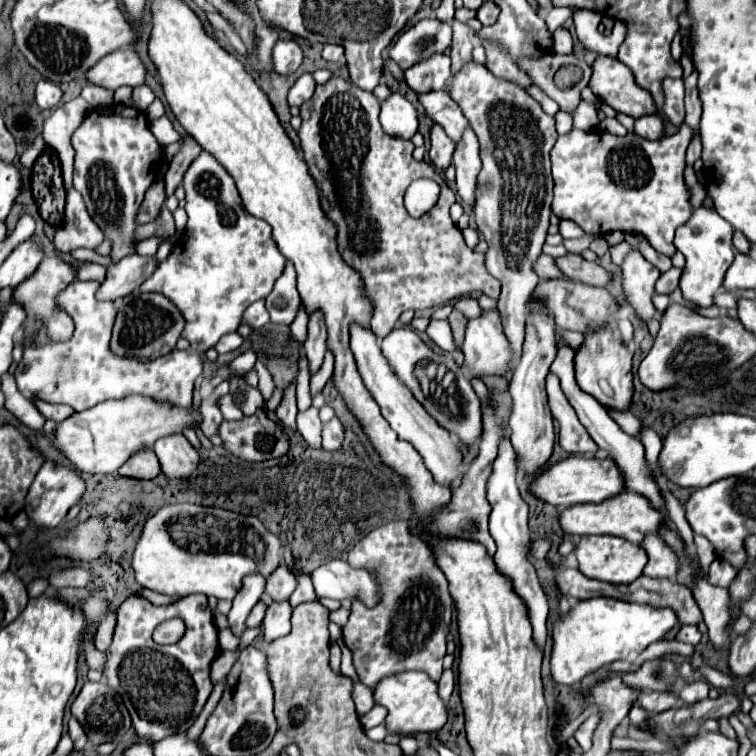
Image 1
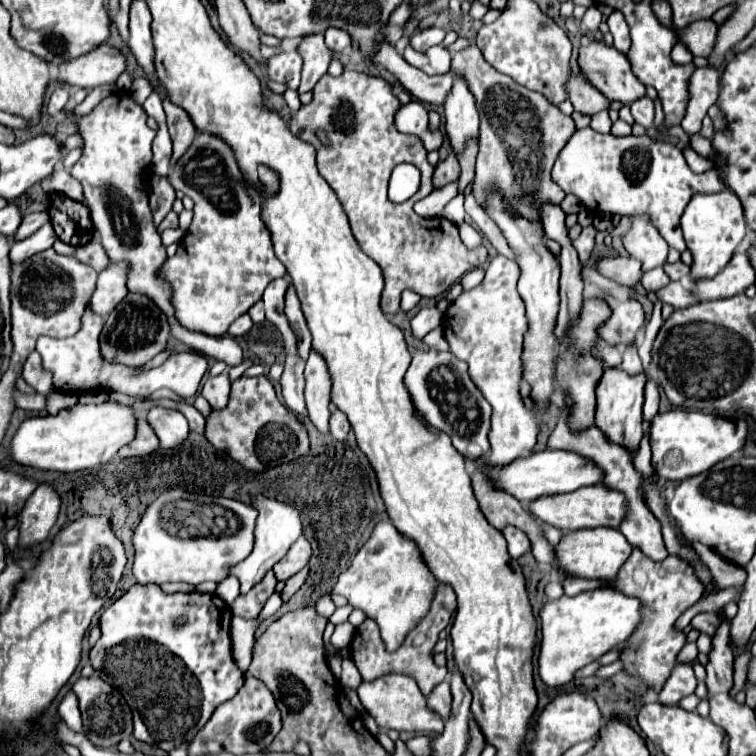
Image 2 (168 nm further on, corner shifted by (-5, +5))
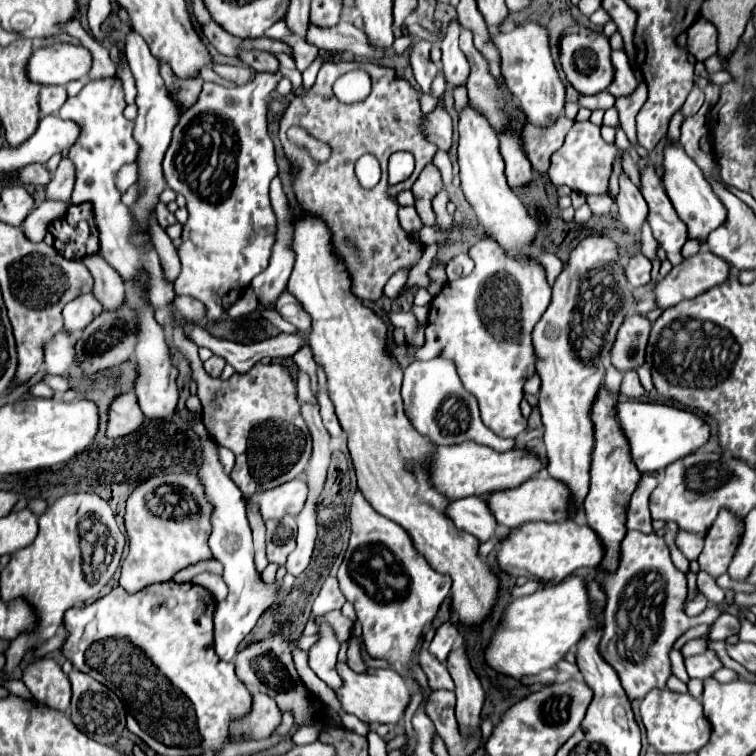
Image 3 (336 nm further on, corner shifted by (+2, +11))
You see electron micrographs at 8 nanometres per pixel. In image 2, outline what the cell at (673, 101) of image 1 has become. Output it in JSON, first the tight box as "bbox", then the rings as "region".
{"bbox":[681,68,719,134],"region":[[[697,68],[687,82],[689,102],[685,110],[685,122],[681,128],[687,134],[697,134],[701,128],[701,120],[707,114],[707,108],[717,102],[719,96],[719,74],[711,68]]]}

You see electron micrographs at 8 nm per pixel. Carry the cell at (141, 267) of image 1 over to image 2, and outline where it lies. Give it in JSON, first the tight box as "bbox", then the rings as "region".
{"bbox":[91,262,127,316],"region":[[[109,262],[97,278],[97,288],[91,296],[91,308],[107,316],[127,296],[127,262]]]}

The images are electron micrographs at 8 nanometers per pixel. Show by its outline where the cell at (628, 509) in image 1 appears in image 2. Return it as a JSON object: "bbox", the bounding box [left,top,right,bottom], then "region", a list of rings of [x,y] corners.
{"bbox":[529,484,627,530],"region":[[[603,484],[597,486],[585,486],[575,492],[557,494],[557,496],[543,496],[529,504],[531,514],[535,514],[539,520],[561,528],[561,530],[581,530],[581,528],[597,528],[597,526],[609,526],[617,528],[623,518],[627,518],[627,498],[619,490],[611,490]]]}

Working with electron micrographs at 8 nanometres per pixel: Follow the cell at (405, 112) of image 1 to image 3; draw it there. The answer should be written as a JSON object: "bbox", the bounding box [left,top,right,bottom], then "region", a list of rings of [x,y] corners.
{"bbox":[426,106,452,152],"region":[[[438,106],[432,114],[426,116],[426,134],[438,146],[438,150],[448,152],[452,146],[452,118],[448,112]]]}

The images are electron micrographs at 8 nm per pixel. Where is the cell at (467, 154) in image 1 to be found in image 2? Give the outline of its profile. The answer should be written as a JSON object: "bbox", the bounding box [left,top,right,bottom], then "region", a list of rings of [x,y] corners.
{"bbox":[445,78,479,154],"region":[[[455,78],[453,90],[449,92],[445,106],[445,134],[455,150],[461,154],[469,140],[477,138],[479,134],[479,114],[475,110],[473,94],[467,90],[467,84],[461,78]]]}

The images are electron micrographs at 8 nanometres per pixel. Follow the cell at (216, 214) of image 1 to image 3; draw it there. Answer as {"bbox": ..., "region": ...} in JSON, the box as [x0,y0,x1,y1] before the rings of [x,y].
{"bbox":[162,74,282,322],"region":[[[256,74],[256,78],[238,88],[224,88],[214,82],[204,82],[204,88],[174,128],[172,144],[166,150],[162,168],[166,184],[186,198],[188,222],[182,232],[182,246],[178,256],[182,272],[174,280],[174,292],[178,296],[192,296],[206,306],[210,322],[222,318],[222,314],[240,298],[252,278],[260,274],[270,260],[276,218],[270,206],[268,186],[278,172],[274,160],[274,144],[266,130],[266,112],[272,90],[276,88],[282,74]]]}

